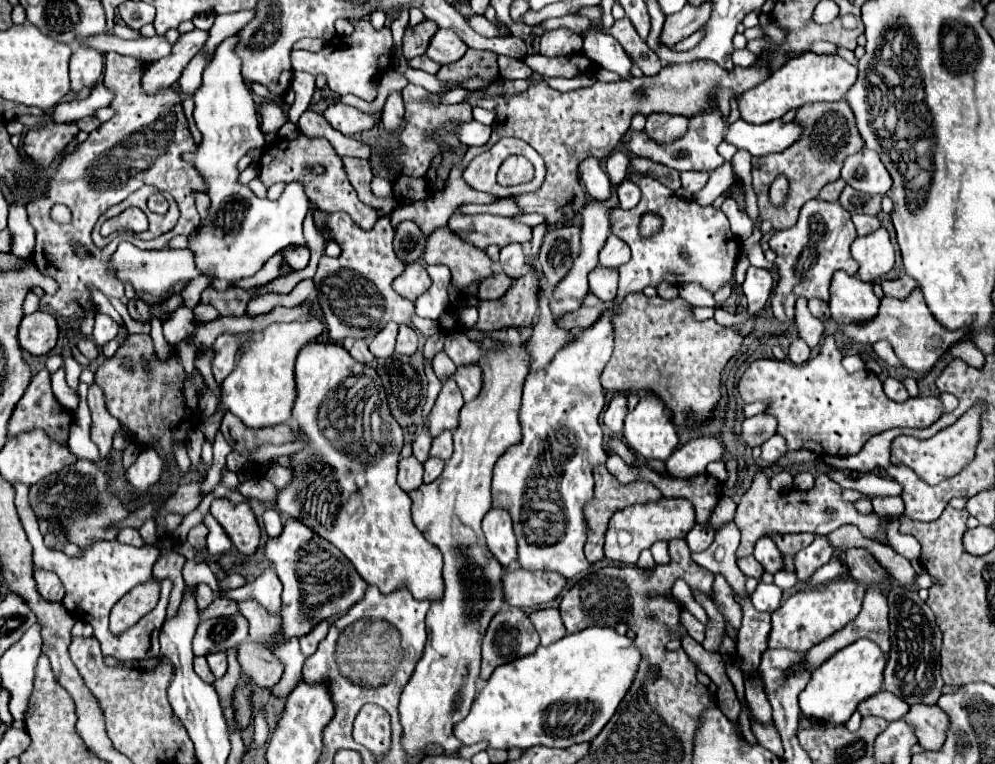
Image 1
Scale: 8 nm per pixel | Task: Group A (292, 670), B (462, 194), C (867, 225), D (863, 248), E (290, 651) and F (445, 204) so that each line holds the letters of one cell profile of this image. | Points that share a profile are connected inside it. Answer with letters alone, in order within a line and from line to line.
A E
B F
C
D

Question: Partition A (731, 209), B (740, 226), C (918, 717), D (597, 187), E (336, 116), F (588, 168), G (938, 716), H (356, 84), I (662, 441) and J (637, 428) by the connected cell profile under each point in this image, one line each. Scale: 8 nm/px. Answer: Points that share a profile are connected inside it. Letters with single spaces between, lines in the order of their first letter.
A B
C G
D F
E
H
I J

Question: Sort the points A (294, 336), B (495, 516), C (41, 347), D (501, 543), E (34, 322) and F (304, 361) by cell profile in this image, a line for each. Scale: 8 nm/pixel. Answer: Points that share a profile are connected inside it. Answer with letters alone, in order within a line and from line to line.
A
B D
C E
F

